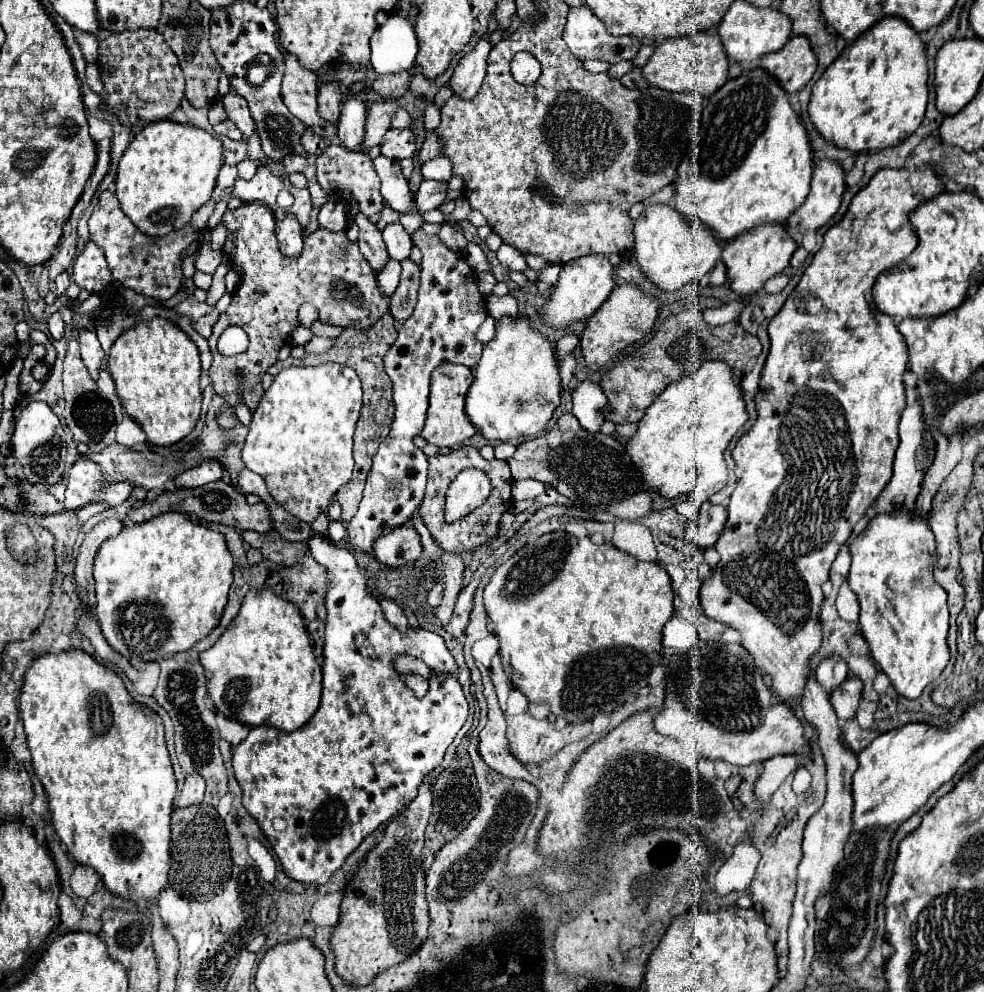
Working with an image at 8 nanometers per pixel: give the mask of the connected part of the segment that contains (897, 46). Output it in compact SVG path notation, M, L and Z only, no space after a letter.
M900 17L880 19L860 39L848 43L812 87L810 119L820 135L852 153L878 151L904 141L924 119L928 101L926 45Z

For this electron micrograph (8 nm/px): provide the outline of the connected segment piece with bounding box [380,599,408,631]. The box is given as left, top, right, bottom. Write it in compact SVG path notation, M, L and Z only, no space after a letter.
M382 599L382 601L380 601L380 607L382 607L382 611L384 611L386 619L388 619L392 625L396 625L400 631L404 631L404 629L406 629L408 619L406 619L406 615L404 615L402 607L400 607L394 599Z

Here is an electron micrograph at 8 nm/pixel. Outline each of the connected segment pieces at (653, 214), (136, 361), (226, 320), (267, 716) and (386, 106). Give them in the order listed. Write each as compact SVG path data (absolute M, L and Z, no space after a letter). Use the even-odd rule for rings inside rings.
M656 203L648 205L644 213L636 219L634 225L634 257L640 263L642 271L666 291L676 291L686 283L700 281L720 259L724 245L708 233L708 229L692 229L680 213L670 203Z
M154 317L150 321L138 323L130 329L126 329L112 345L108 353L108 371L116 381L118 387L118 397L128 411L132 419L140 423L144 429L146 437L154 445L172 445L186 437L198 417L200 417L200 403L202 403L202 393L200 393L200 355L198 347L192 343L192 339L174 323L162 317Z
M262 201L244 203L236 211L226 211L222 223L226 223L228 231L236 233L236 249L232 255L234 265L240 271L240 287L232 295L232 303L226 313L214 325L212 337L208 339L210 351L214 361L208 369L214 391L226 399L226 403L234 405L238 401L238 387L236 381L246 385L242 399L254 409L262 389L260 377L264 371L276 363L278 349L286 343L290 329L298 325L298 307L302 303L312 303L318 311L318 319L322 323L340 325L340 327L354 327L354 329L368 329L372 327L378 317L388 313L390 295L384 295L378 287L376 271L368 265L364 255L360 253L358 245L346 237L346 231L328 231L318 229L304 239L304 251L298 257L284 257L280 253L276 239L274 215ZM362 293L364 305L352 305L352 299ZM228 325L240 325L250 339L250 345L244 353L226 357L216 349L220 333Z
M264 587L260 589L258 593L250 591L246 597L244 597L244 603L238 611L238 615L232 619L232 623L226 627L226 631L220 635L220 639L204 653L200 653L200 663L204 665L204 669L208 673L212 673L210 681L208 681L208 693L210 697L214 699L214 705L220 713L224 713L226 717L230 719L236 719L240 723L248 723L252 727L256 725L272 725L276 729L282 729L282 731L296 731L300 729L304 723L310 721L310 717L316 713L318 709L318 703L320 703L320 693L322 693L322 667L316 663L316 657L314 657L314 649L312 649L312 643L310 643L310 637L308 637L308 629L306 629L306 623L304 623L304 617L300 617L300 611L290 603L290 601L284 601L282 597L276 597L276 593L272 593L272 589Z
M380 99L380 101L372 103L370 113L366 117L366 139L364 139L362 147L374 147L382 141L382 135L390 127L390 121L398 109L400 109L400 105L392 99Z

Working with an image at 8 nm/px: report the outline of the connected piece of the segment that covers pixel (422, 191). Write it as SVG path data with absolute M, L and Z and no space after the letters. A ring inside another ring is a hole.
M422 181L418 193L416 193L416 203L418 211L426 213L432 209L438 209L448 197L448 183L446 181Z

